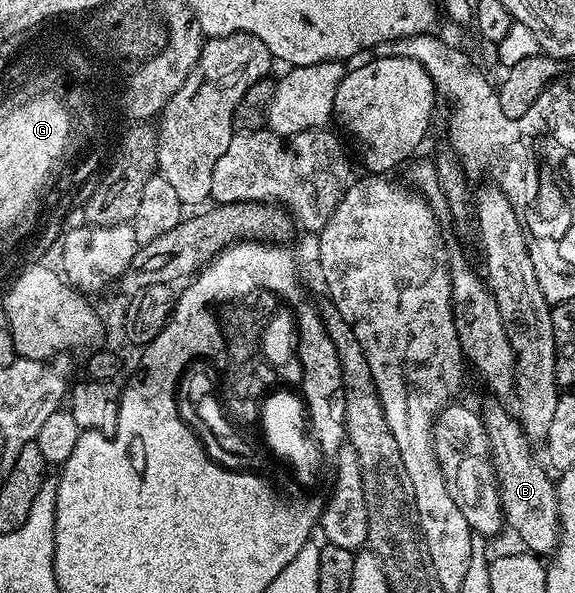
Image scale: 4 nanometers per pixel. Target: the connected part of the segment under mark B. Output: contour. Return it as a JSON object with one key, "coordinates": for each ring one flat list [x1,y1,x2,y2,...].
{"coordinates":[[491,401,481,407,485,433,489,437,491,460,495,479,499,483,499,496,503,506,505,523,515,530,515,535,524,543,532,555,551,557,559,545,559,513,556,480,547,476,548,468,535,460,533,444,523,432,518,420,505,408,502,402]]}

